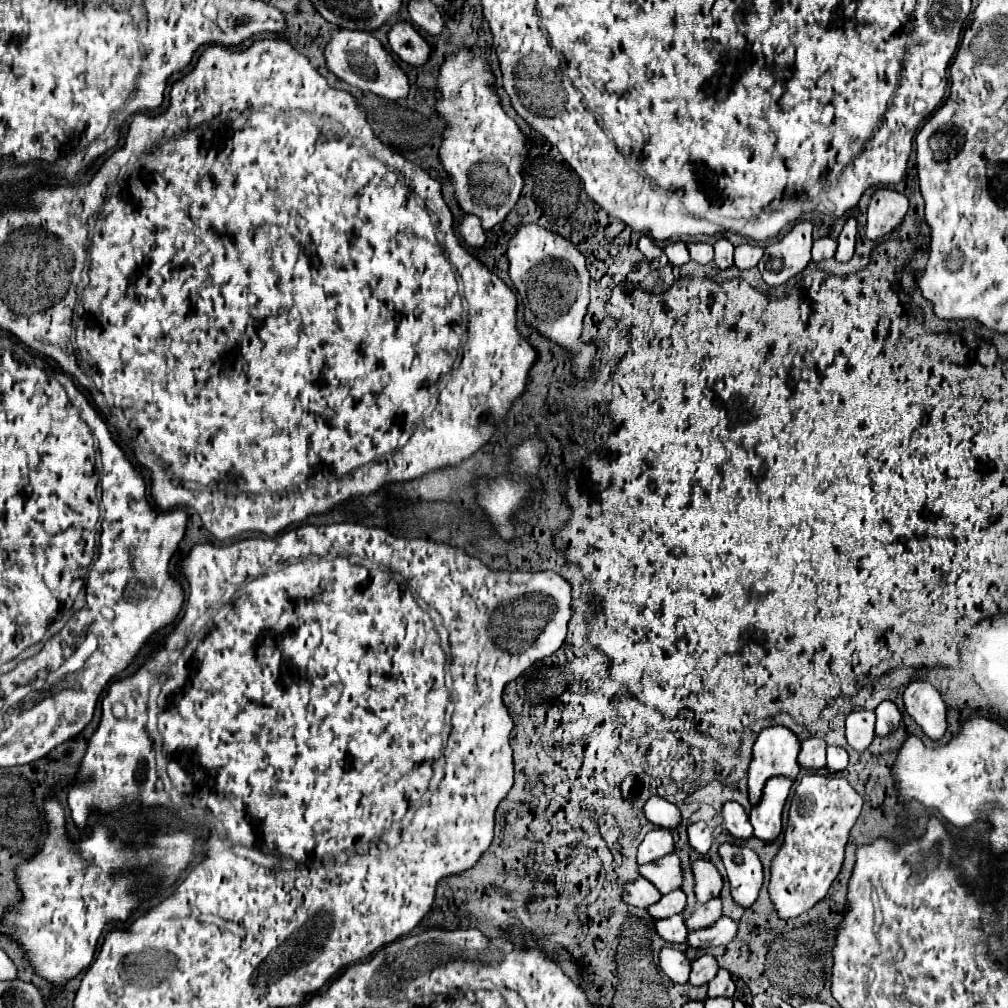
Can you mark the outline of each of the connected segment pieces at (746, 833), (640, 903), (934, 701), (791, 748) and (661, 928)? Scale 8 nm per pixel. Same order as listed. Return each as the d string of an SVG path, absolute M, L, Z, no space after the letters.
M726 802L722 806L722 818L724 818L724 828L740 840L746 840L752 836L752 824L748 820L748 814L738 802Z
M636 878L624 886L624 902L630 906L648 908L650 904L656 904L656 900L660 900L660 892L644 878Z
M914 680L904 690L904 708L932 740L946 732L946 704L940 692L924 680Z
M770 726L760 732L752 748L752 762L748 768L750 804L760 800L768 778L782 774L794 780L798 776L798 752L800 740L786 726Z
M680 914L664 918L664 920L656 920L654 922L654 930L656 930L656 934L662 940L672 942L672 944L682 944L684 936L688 932L688 928L686 928L686 924L684 924L684 920L682 920Z

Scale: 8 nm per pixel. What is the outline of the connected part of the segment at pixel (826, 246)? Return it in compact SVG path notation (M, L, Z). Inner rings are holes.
M818 238L814 240L812 246L812 260L820 262L820 260L834 258L834 252L836 252L836 242L832 238Z

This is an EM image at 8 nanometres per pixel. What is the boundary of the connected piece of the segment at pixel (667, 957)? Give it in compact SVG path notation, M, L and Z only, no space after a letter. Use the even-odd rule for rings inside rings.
M662 948L660 956L660 970L676 984L684 984L688 980L688 972L690 972L690 960L684 956L684 952L676 950L676 948Z

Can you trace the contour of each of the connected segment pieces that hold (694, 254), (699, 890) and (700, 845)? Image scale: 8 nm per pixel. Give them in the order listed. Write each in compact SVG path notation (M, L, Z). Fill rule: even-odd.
M708 242L688 244L688 252L690 252L690 258L698 264L708 264L708 262L714 260L714 248Z
M698 858L692 862L692 874L694 874L694 894L696 902L708 902L716 898L722 890L722 876L716 870L716 866L704 858Z
M704 822L688 824L688 844L694 852L704 856L712 844L712 830Z

